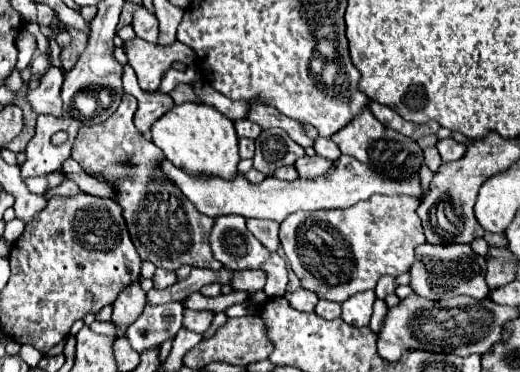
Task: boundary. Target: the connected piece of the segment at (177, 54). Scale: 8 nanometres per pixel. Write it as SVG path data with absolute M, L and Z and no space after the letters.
M136 37L124 43L124 51L128 55L130 67L136 71L140 89L146 89L146 91L160 89L160 79L174 61L182 61L186 65L194 63L194 53L188 51L184 43L162 47L156 43L146 43Z

